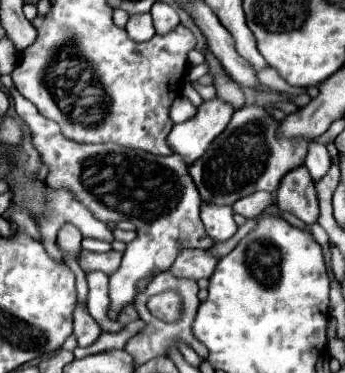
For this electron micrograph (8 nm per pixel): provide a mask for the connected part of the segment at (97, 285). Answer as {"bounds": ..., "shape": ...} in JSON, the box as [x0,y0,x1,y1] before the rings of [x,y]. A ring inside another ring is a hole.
{"bounds":[85,270,125,332],"shape":[[[97,270],[87,272],[85,274],[87,284],[89,284],[89,302],[87,302],[87,310],[93,316],[93,320],[101,326],[103,332],[119,332],[125,326],[121,322],[109,320],[107,316],[107,306],[109,306],[109,288],[107,282],[109,278]]]}

